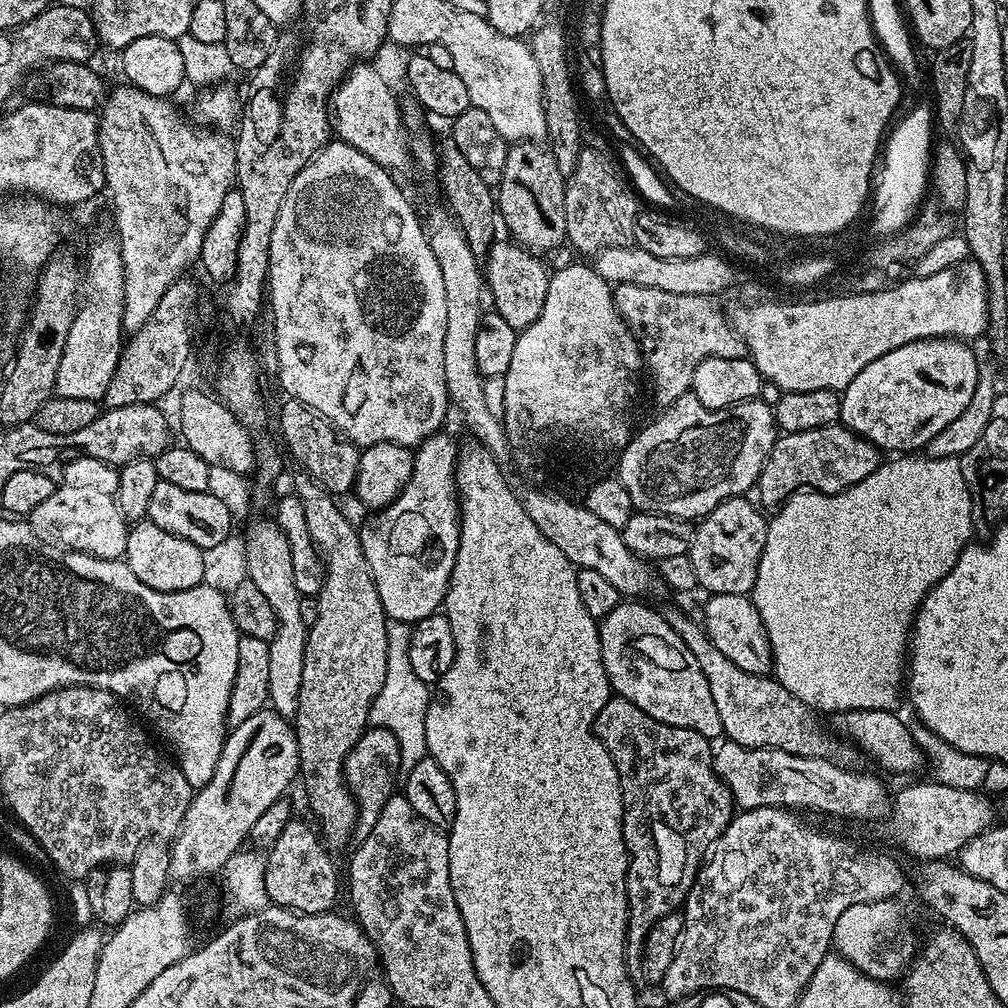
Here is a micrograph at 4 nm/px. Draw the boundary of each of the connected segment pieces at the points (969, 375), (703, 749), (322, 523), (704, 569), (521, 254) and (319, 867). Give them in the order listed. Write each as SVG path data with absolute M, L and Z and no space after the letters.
M933 338L915 340L906 346L898 346L898 350L890 350L890 354L882 354L882 358L874 358L874 362L870 362L870 366L866 366L866 370L844 388L839 423L869 440L875 448L892 452L888 454L916 454L927 449L930 438L942 434L942 430L946 430L946 426L950 426L950 422L954 422L974 398L982 369L968 348L971 347L962 340Z
M615 694L609 695L606 706L602 706L602 710L598 710L594 731L596 737L602 742L602 746L606 746L606 750L618 770L620 789L624 795L624 844L628 848L628 925L626 926L624 957L629 978L632 979L633 984L640 986L644 984L642 954L646 946L646 936L650 934L650 926L654 926L654 922L658 922L658 918L666 918L666 914L677 911L683 905L688 891L692 889L692 883L696 880L696 875L700 873L700 865L704 863L708 853L711 852L716 839L724 833L726 826L732 821L734 801L732 791L720 781L720 775L716 772L713 741L708 740L702 734L698 734L694 730L670 726L666 722L658 722L658 718L650 718L650 714L646 714L646 710L638 710L638 706L634 706L634 702Z
M300 474L297 478L294 494L302 502L302 514L306 514L306 526L310 530L312 544L320 554L320 561L324 563L324 586L318 597L318 619L308 629L302 662L302 686L298 690L298 706L294 717L300 759L298 776L301 781L304 779L304 792L308 795L308 804L313 814L320 816L319 831L332 840L344 840L353 833L358 811L356 799L350 794L344 780L344 763L354 742L358 742L364 729L369 727L368 711L386 676L388 624L384 607L380 605L376 583L360 545L357 525L352 525L344 517L343 510L336 505L337 497L307 474Z
M731 496L695 525L688 557L694 562L694 574L698 574L698 585L705 588L705 593L714 596L751 593L768 533L765 513L753 501L752 504L744 496Z
M497 239L486 257L486 288L491 295L491 307L517 330L530 326L538 314L542 314L549 275L549 269L539 255L528 252L511 239Z
M293 818L278 834L278 838L271 841L269 852L266 852L264 866L264 881L269 901L278 908L290 908L294 912L330 912L337 906L336 895L342 892L342 876L336 873L336 864L328 857L326 849L320 845L321 837L317 829L303 824L300 818Z

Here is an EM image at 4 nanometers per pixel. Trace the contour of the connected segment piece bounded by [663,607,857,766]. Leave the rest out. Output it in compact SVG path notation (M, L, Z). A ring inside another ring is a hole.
M665 607L663 614L674 634L678 634L678 638L686 642L690 654L698 658L698 666L702 666L702 674L710 685L710 695L714 697L714 706L718 710L718 718L722 718L727 739L747 748L781 748L790 754L835 760L845 766L857 763L855 754L843 748L834 733L828 732L815 708L794 698L794 694L790 694L790 690L783 688L771 675L749 674L747 670L734 666L734 662L730 662L714 642L710 642L703 627L697 621L695 624L686 613Z

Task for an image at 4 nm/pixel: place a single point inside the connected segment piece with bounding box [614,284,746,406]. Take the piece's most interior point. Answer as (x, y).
(674, 332)

